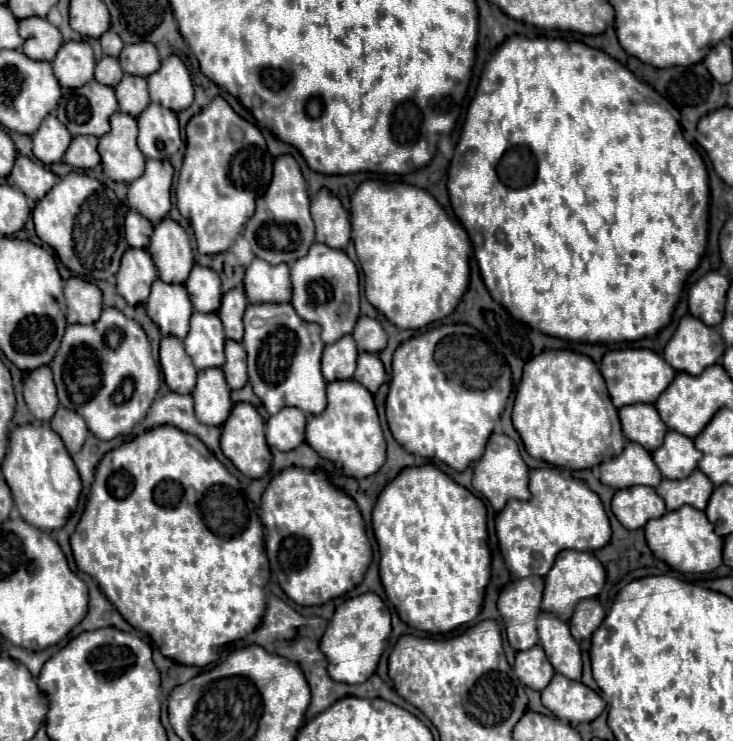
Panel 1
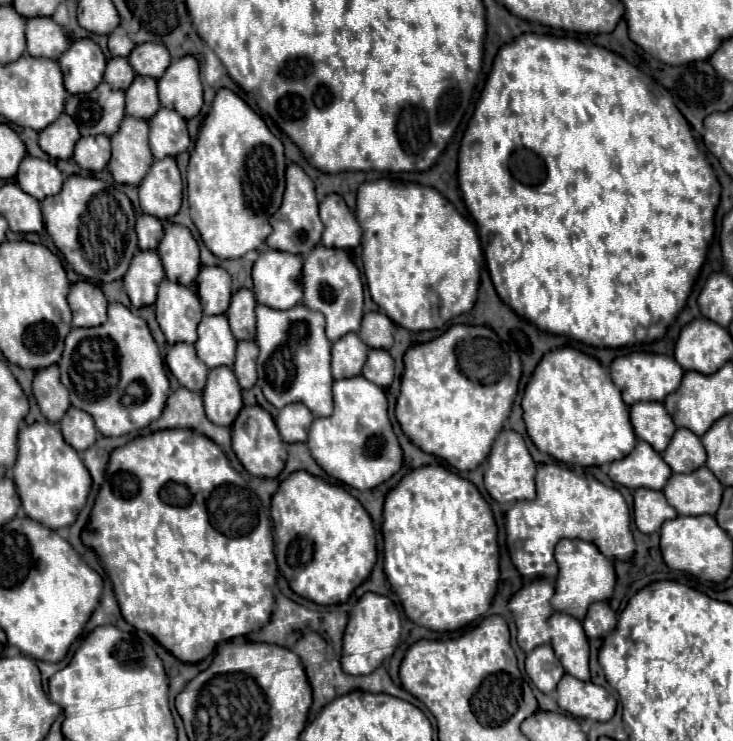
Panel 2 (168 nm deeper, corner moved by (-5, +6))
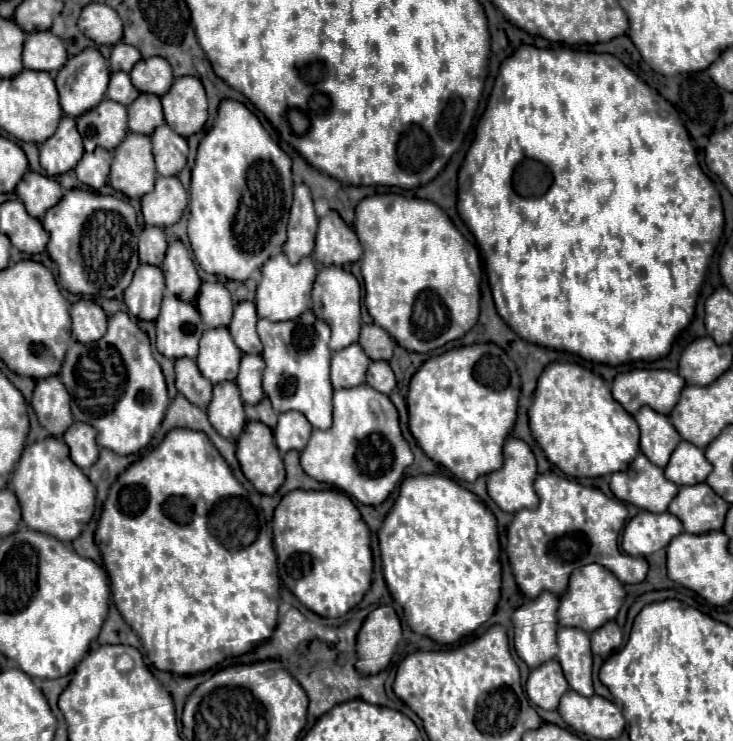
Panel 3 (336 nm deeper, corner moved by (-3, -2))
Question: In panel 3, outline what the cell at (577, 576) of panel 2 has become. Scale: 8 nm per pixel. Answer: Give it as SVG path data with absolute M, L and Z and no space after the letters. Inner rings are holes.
M588 564L584 568L574 570L572 578L570 578L570 586L566 590L566 594L562 596L560 608L558 608L558 622L560 626L574 626L580 628L588 634L592 634L592 630L604 626L604 622L610 622L616 618L620 606L624 604L626 598L626 590L622 586L622 582L604 566L600 564Z

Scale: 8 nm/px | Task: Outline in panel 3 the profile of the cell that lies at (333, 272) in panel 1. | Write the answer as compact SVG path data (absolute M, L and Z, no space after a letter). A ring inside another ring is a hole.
M328 266L320 268L314 290L312 290L312 308L316 318L324 320L332 328L332 340L330 340L330 350L342 350L344 346L350 346L352 342L358 342L360 334L360 284L358 280L342 270L340 266Z

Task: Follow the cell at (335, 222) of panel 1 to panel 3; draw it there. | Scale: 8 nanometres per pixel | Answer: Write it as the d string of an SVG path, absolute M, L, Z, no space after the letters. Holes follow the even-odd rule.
M328 212L320 218L314 258L322 266L344 266L354 264L362 256L362 246L338 212Z

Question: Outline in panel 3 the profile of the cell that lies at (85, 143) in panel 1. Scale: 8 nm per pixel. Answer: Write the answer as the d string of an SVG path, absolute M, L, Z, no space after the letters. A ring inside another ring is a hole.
M96 148L94 152L86 152L84 158L76 166L76 176L80 182L90 186L92 190L100 190L108 180L108 170L112 164L112 152L104 148Z

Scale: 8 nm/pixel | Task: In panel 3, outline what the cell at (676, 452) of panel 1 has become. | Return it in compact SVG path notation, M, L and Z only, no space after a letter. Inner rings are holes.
M680 442L678 448L672 452L668 466L664 468L666 478L678 486L704 482L712 472L712 464L706 460L704 450L690 442Z

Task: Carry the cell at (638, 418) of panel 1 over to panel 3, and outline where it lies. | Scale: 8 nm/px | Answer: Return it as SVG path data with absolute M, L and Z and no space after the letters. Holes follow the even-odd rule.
M644 406L634 414L640 426L640 448L648 456L648 460L660 468L668 464L672 450L680 444L680 434L670 424L668 416L654 412Z

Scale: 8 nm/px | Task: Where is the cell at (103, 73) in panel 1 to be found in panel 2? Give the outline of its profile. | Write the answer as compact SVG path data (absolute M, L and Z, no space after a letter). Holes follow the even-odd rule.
M110 58L104 70L104 80L108 84L116 84L112 86L114 90L126 90L134 80L134 70L126 58Z

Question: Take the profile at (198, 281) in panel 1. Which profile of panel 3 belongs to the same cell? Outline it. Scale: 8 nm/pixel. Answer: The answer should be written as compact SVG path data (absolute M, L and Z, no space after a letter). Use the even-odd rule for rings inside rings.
M204 282L198 298L196 308L200 310L202 322L208 328L228 326L232 320L232 298L224 284L220 282Z

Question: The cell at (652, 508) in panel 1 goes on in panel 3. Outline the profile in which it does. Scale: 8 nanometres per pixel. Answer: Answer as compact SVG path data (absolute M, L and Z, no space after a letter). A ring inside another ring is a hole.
M640 512L626 524L622 548L632 556L648 556L652 552L666 548L668 542L680 532L682 522L676 516L668 512L664 514Z

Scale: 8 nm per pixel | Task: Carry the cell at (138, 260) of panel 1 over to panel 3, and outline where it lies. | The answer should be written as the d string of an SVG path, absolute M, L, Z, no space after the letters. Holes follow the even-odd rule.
M140 266L124 290L124 302L138 320L154 322L164 296L164 274L158 266Z

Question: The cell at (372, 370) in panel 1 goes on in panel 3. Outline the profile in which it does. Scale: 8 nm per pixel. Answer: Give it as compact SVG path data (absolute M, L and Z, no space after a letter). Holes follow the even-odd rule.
M372 362L368 366L366 384L372 386L374 390L380 390L382 394L390 394L396 388L396 380L394 380L394 372L392 372L390 364L388 362Z

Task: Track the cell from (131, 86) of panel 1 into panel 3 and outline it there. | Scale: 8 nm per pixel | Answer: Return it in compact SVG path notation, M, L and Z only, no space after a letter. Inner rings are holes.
M140 94L132 106L128 106L128 128L136 134L150 136L156 126L164 124L160 98L156 94Z

